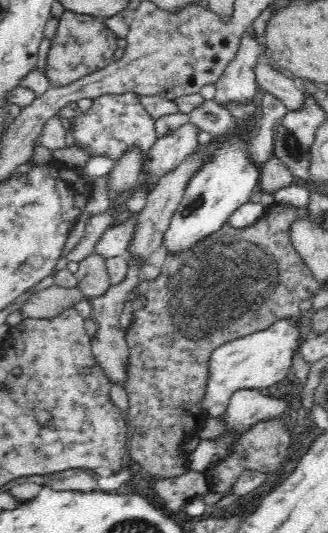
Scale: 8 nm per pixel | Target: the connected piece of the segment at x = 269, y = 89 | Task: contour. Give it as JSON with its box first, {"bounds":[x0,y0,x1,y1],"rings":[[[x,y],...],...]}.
{"bounds":[252,60,304,109],"rings":[[[265,60],[257,61],[252,67],[252,72],[261,91],[273,95],[288,109],[297,108],[302,103],[304,93],[295,86],[292,77],[283,72],[279,73]]]}

